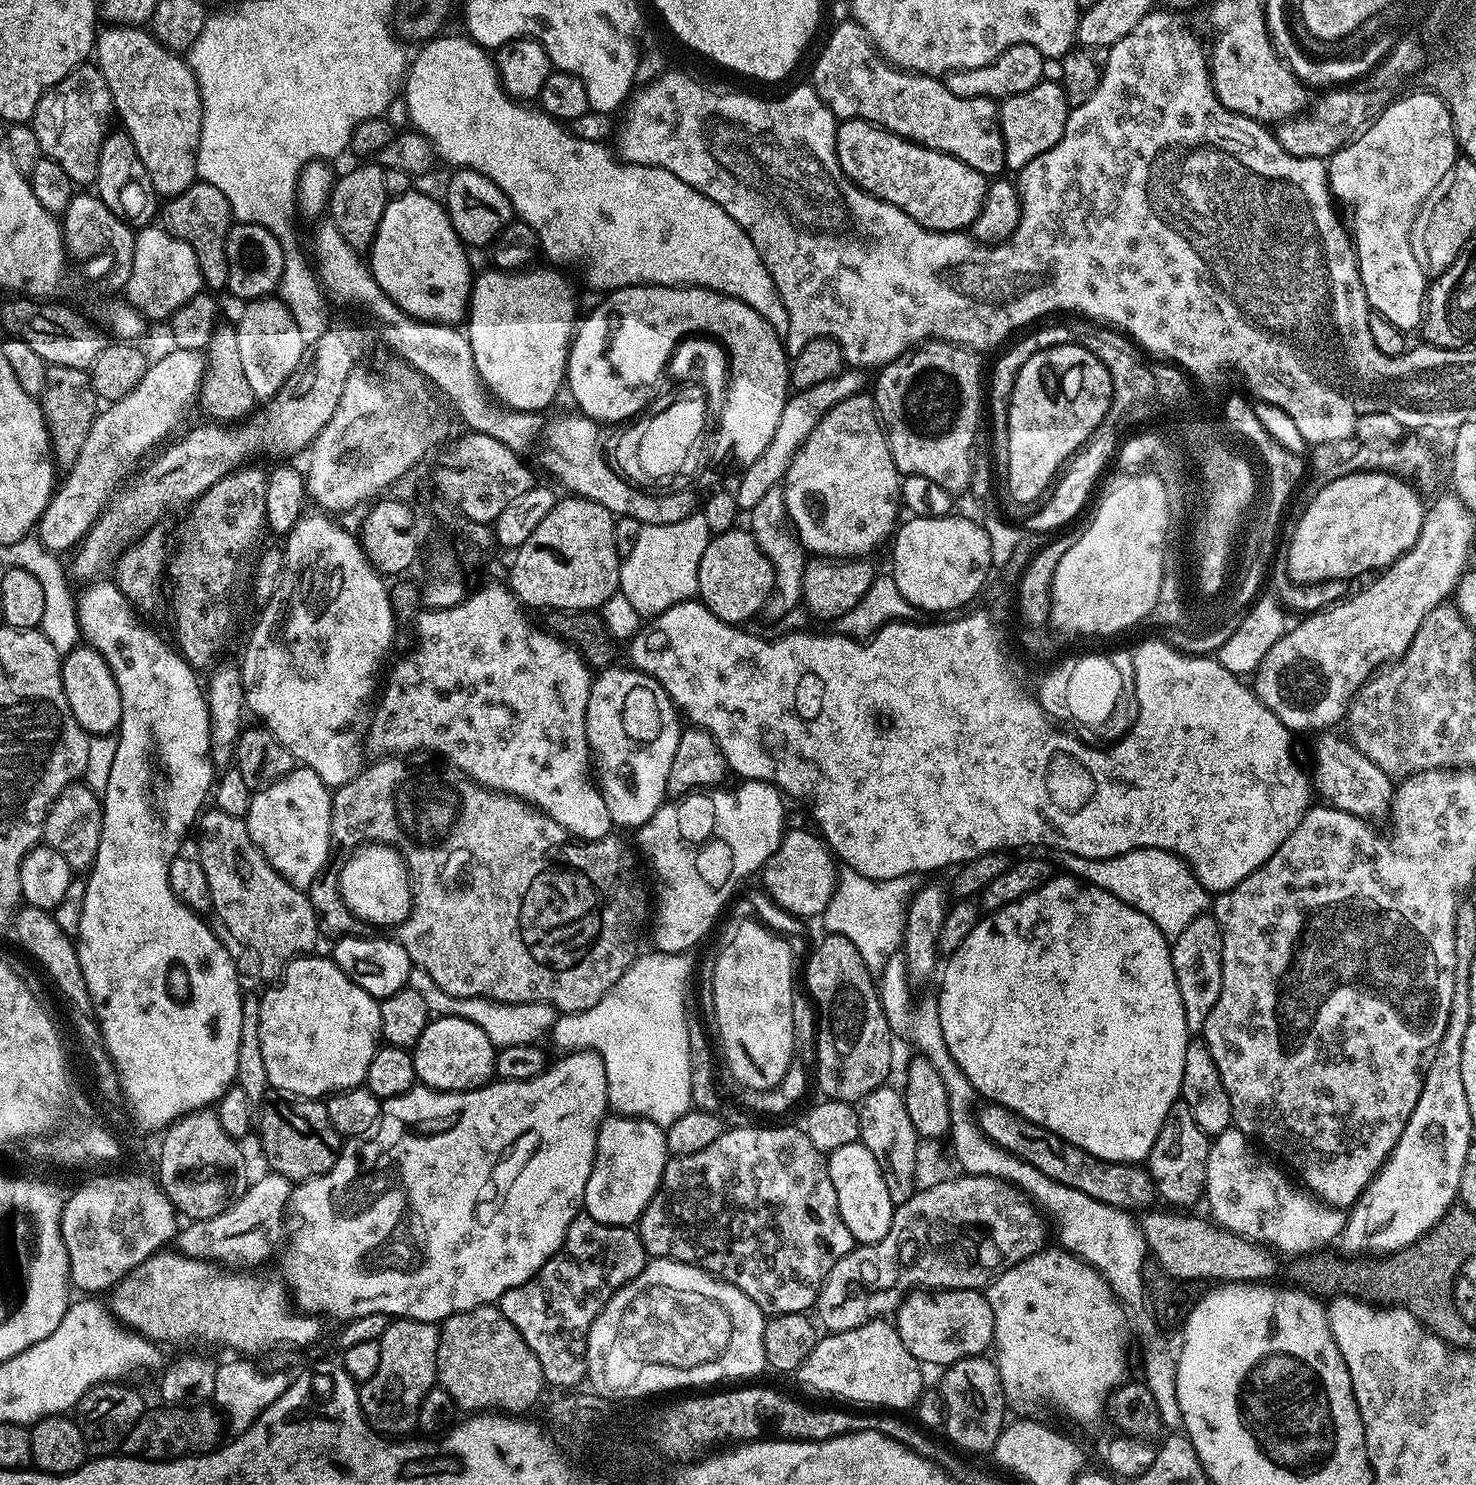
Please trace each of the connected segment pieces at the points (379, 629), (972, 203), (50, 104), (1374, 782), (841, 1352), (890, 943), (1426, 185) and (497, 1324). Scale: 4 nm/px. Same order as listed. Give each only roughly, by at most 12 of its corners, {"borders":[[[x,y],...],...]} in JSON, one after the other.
{"borders":[[[292,527],[238,664],[247,711],[329,789],[365,767],[386,580]],[[867,120],[836,157],[931,232],[971,229],[989,181]],[[85,62],[30,123],[41,153],[92,186],[112,95]],[[1335,731],[1319,733],[1310,780],[1329,808],[1389,811],[1387,776]],[[877,1318],[821,1335],[794,1379],[804,1388],[911,1409],[922,1364]],[[843,869],[822,914],[879,973],[903,945],[916,876]],[[1429,96],[1398,104],[1334,157],[1334,196],[1396,204],[1361,255],[1368,307],[1421,327],[1426,277],[1410,224],[1458,159]],[[496,1306],[439,1325],[439,1387],[464,1414],[524,1414],[542,1366]]]}

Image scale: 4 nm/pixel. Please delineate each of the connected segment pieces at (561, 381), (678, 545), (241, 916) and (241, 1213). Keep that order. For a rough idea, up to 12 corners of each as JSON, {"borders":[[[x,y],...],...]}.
{"borders":[[[556,266],[484,270],[466,333],[505,409],[565,387],[576,292]],[[700,510],[641,525],[619,593],[642,618],[698,594]],[[201,811],[211,911],[275,981],[317,951],[307,891],[243,819]],[[285,1176],[253,1179],[214,1218],[181,1227],[186,1256],[252,1270],[280,1248]]]}

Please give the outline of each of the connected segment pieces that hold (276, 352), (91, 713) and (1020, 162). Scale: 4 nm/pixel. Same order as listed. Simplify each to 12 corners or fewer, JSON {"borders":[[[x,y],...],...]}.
{"borders":[[[275,295],[234,324],[257,401],[278,395],[304,357],[294,314]],[[83,646],[63,657],[62,686],[92,736],[115,733],[118,682],[102,654]],[[1041,80],[998,108],[1005,169],[1064,136],[1064,86]]]}

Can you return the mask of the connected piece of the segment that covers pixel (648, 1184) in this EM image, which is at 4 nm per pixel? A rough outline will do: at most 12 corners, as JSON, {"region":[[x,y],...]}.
{"region":[[605,1115],[583,1211],[635,1225],[660,1189],[665,1129]]}

